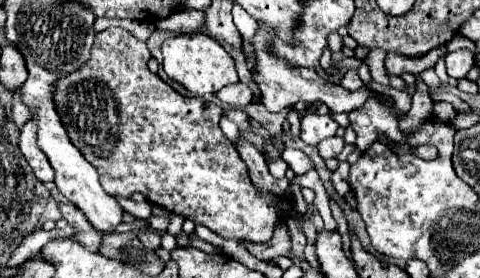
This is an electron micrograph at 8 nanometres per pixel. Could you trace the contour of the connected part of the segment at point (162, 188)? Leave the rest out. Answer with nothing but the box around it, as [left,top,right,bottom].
[54,28,292,242]

